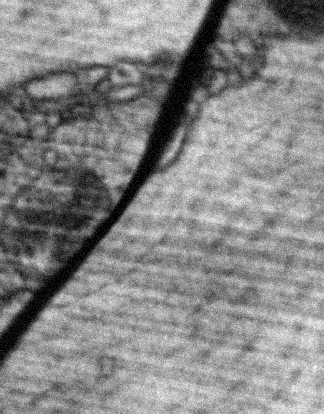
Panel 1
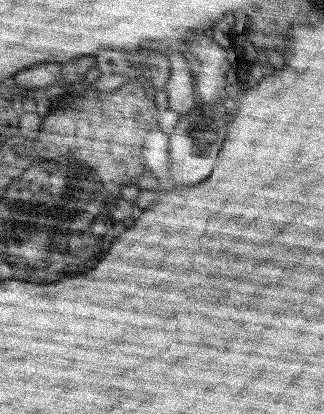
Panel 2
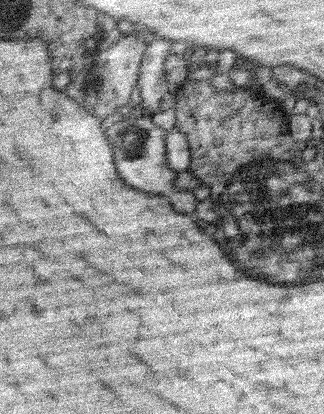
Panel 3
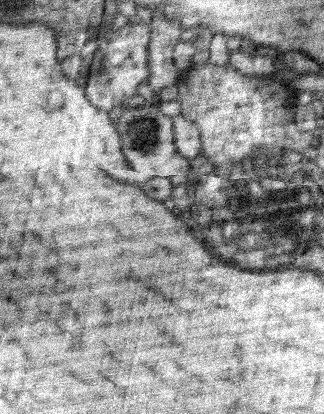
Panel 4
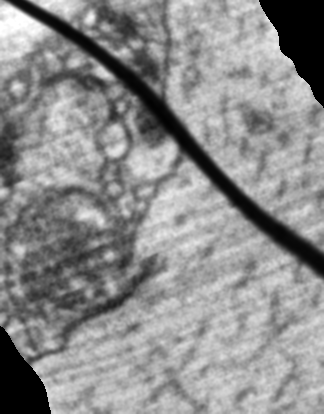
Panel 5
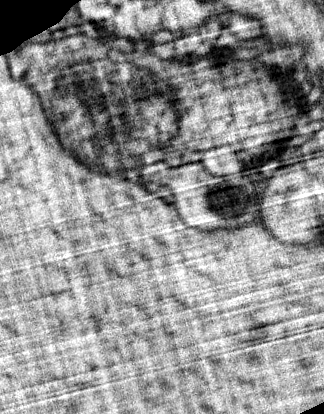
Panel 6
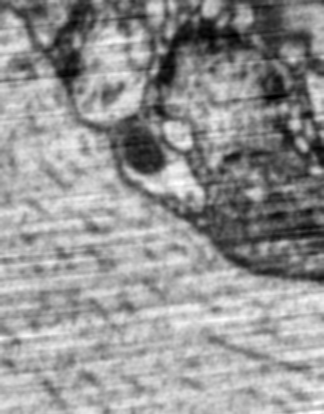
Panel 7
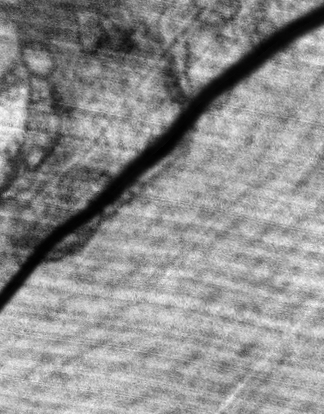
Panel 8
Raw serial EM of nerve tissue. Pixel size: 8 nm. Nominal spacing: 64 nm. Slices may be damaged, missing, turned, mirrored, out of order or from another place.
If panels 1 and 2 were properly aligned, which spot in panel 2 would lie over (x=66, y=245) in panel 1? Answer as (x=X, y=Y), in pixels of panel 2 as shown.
(x=57, y=236)

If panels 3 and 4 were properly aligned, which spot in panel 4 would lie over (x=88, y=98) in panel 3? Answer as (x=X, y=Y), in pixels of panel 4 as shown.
(x=94, y=87)

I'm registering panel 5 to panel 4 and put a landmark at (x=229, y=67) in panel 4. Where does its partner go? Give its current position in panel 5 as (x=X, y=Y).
(x=45, y=100)

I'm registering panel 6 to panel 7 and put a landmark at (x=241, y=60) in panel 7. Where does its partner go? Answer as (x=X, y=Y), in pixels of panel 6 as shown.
(x=261, y=72)

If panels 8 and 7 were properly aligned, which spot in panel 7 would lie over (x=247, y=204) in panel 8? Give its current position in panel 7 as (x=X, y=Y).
(x=64, y=216)

